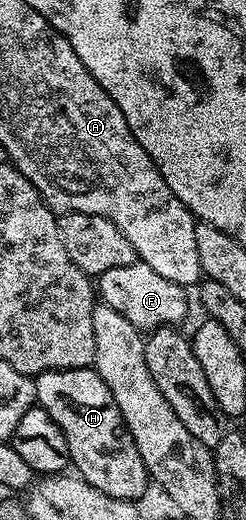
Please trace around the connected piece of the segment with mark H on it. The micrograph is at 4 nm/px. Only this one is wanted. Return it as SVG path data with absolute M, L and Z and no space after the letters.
M96 369L52 370L36 375L36 405L47 411L51 420L59 424L63 436L67 436L69 461L72 469L87 484L91 484L106 493L123 501L132 502L151 485L143 456L135 448L135 440L111 396L111 388L103 384Z

